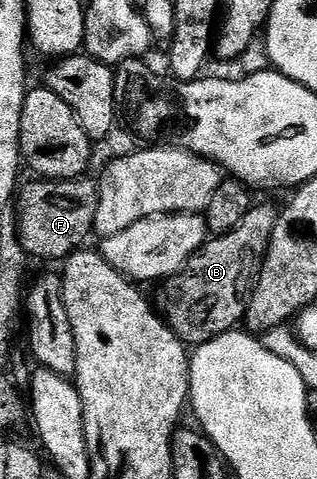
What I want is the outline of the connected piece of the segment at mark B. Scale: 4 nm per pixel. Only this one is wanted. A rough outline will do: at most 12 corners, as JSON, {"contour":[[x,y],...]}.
{"contour":[[251,206],[226,235],[201,214],[159,215],[102,239],[183,343],[235,330],[276,211]]}

